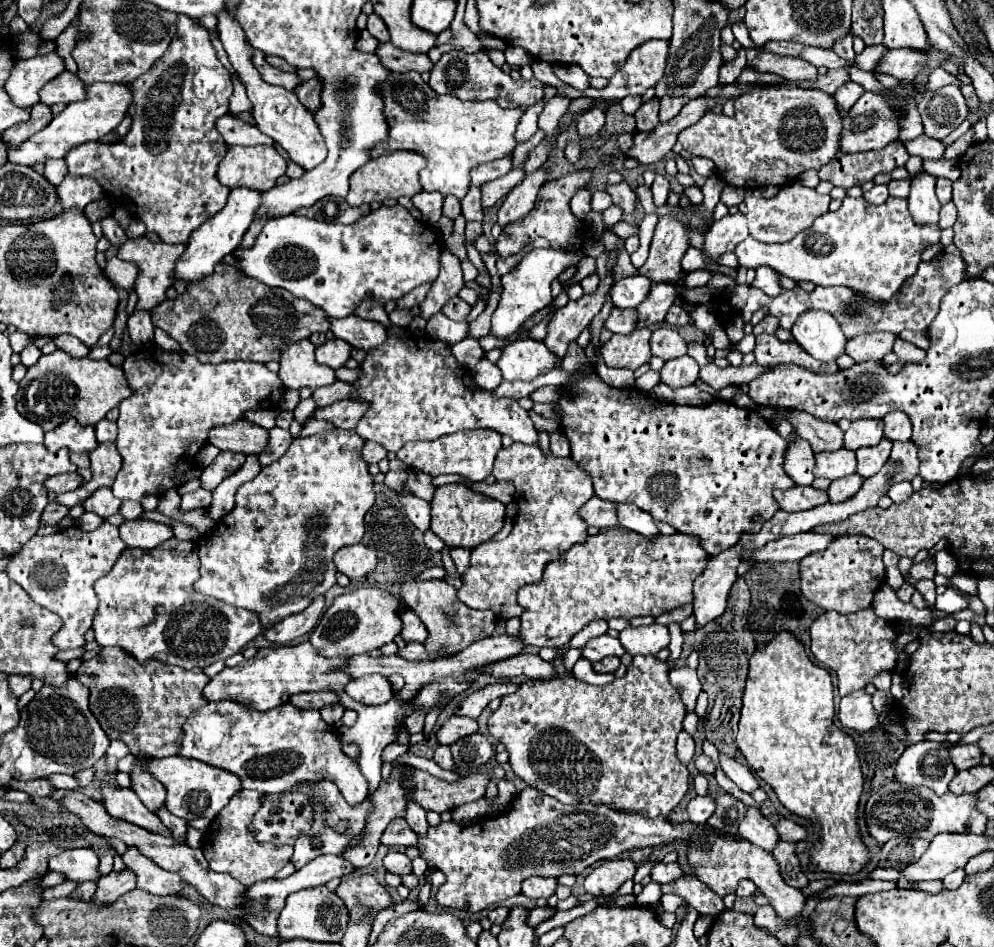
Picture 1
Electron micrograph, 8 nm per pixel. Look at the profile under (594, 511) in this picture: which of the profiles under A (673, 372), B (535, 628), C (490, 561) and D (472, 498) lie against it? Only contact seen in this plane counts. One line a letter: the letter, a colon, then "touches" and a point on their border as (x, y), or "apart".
A: apart
B: touches (609, 527)
C: touches (579, 509)
D: apart

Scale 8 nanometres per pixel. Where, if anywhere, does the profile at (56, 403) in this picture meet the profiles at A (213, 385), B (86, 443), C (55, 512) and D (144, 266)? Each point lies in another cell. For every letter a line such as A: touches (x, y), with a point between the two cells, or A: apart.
A: touches (127, 384)
B: touches (68, 420)
C: apart
D: apart

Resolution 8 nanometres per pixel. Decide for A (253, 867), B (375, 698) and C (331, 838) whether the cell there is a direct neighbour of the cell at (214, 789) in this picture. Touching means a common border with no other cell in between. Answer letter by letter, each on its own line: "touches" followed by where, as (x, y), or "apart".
A: touches (225, 805)
B: apart
C: apart

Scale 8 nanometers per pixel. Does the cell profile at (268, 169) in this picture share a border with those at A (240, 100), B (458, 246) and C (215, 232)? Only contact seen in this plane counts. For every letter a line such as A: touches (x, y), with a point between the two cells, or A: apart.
A: apart
B: apart
C: touches (248, 187)

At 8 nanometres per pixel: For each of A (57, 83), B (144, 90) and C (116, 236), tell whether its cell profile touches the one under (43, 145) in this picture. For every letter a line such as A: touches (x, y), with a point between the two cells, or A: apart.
A: touches (80, 100)
B: touches (80, 144)
C: apart

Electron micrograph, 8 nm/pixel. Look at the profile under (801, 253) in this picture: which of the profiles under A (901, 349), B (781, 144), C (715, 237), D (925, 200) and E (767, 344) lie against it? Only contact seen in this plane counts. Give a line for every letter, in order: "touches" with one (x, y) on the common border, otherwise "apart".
A: apart
B: apart
C: touches (739, 243)
D: touches (914, 220)
E: apart

